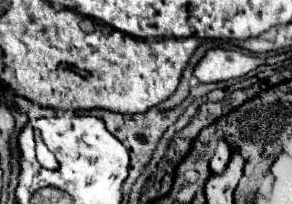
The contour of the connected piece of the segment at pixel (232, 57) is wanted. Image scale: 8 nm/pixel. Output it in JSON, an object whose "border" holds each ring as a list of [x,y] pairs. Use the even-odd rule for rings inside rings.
{"border":[[[212,48],[196,64],[192,76],[202,84],[224,82],[224,80],[230,80],[230,78],[242,78],[248,72],[256,70],[258,66],[268,64],[270,58],[258,58],[254,54],[244,54],[244,52],[236,52],[236,50]]]}

